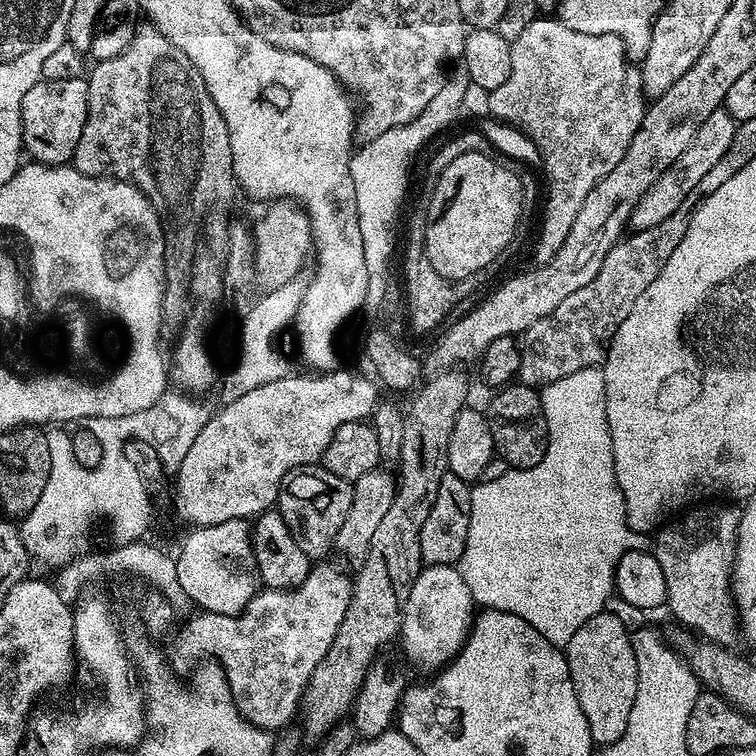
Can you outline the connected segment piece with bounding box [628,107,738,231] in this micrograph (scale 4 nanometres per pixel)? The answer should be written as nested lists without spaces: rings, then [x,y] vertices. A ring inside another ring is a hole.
[[[723,107],[715,108],[714,111],[698,126],[694,138],[691,139],[690,146],[686,148],[671,166],[666,169],[648,188],[636,202],[634,210],[629,216],[629,227],[633,231],[650,229],[678,210],[687,194],[695,188],[700,179],[710,171],[714,162],[726,154],[727,147],[734,140],[734,134],[738,127],[737,121],[733,120],[730,113],[724,111]]]

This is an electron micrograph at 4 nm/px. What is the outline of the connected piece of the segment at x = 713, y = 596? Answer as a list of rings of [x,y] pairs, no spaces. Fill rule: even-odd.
[[[708,506],[693,507],[691,510],[677,515],[675,518],[669,519],[667,523],[655,533],[655,536],[657,536],[654,555],[658,558],[658,566],[662,568],[662,578],[666,578],[666,594],[668,595],[666,608],[669,608],[669,610],[672,611],[673,618],[676,619],[678,623],[685,624],[690,631],[697,632],[697,634],[700,635],[698,637],[703,638],[705,641],[711,641],[712,643],[721,646],[732,646],[732,643],[736,640],[736,636],[738,640],[738,613],[736,611],[736,602],[732,599],[732,563],[736,561],[736,535],[740,529],[741,509],[736,506],[728,506],[732,508],[704,507]]]

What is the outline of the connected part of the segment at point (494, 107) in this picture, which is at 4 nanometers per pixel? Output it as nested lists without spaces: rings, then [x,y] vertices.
[[[537,18],[510,43],[510,78],[498,90],[487,93],[486,100],[495,119],[519,128],[540,152],[542,169],[548,175],[548,201],[544,204],[536,256],[537,261],[547,262],[554,258],[566,234],[570,234],[570,226],[574,226],[586,194],[622,160],[644,117],[646,97],[640,86],[639,71],[628,68],[630,57],[614,34],[582,34],[570,30],[558,18]]]

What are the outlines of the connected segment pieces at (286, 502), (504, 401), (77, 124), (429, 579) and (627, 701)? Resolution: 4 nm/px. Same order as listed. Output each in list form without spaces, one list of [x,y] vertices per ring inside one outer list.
[[[304,464],[301,468],[291,468],[288,475],[280,481],[278,491],[274,496],[274,504],[278,509],[280,517],[286,522],[290,534],[298,542],[298,546],[309,558],[324,558],[333,547],[338,530],[342,526],[344,516],[348,512],[348,507],[352,501],[352,489],[349,481],[338,478],[330,474],[323,466],[313,466]]]
[[[512,382],[493,396],[496,397],[486,407],[486,415],[495,455],[512,468],[534,467],[543,458],[546,447],[546,425],[539,391],[531,384]]]
[[[68,78],[66,82],[54,82],[53,80],[40,79],[30,90],[26,90],[26,98],[22,98],[22,148],[28,152],[33,161],[37,164],[49,166],[64,166],[72,159],[78,146],[78,138],[82,138],[82,130],[86,126],[88,117],[88,82],[87,79]]]
[[[446,564],[421,567],[402,601],[398,641],[405,658],[420,668],[445,667],[468,638],[474,619],[472,609],[472,596],[455,567]]]
[[[603,610],[586,621],[570,638],[566,655],[578,706],[582,706],[582,714],[590,726],[593,745],[605,746],[618,741],[626,730],[638,685],[630,628],[610,610]]]

